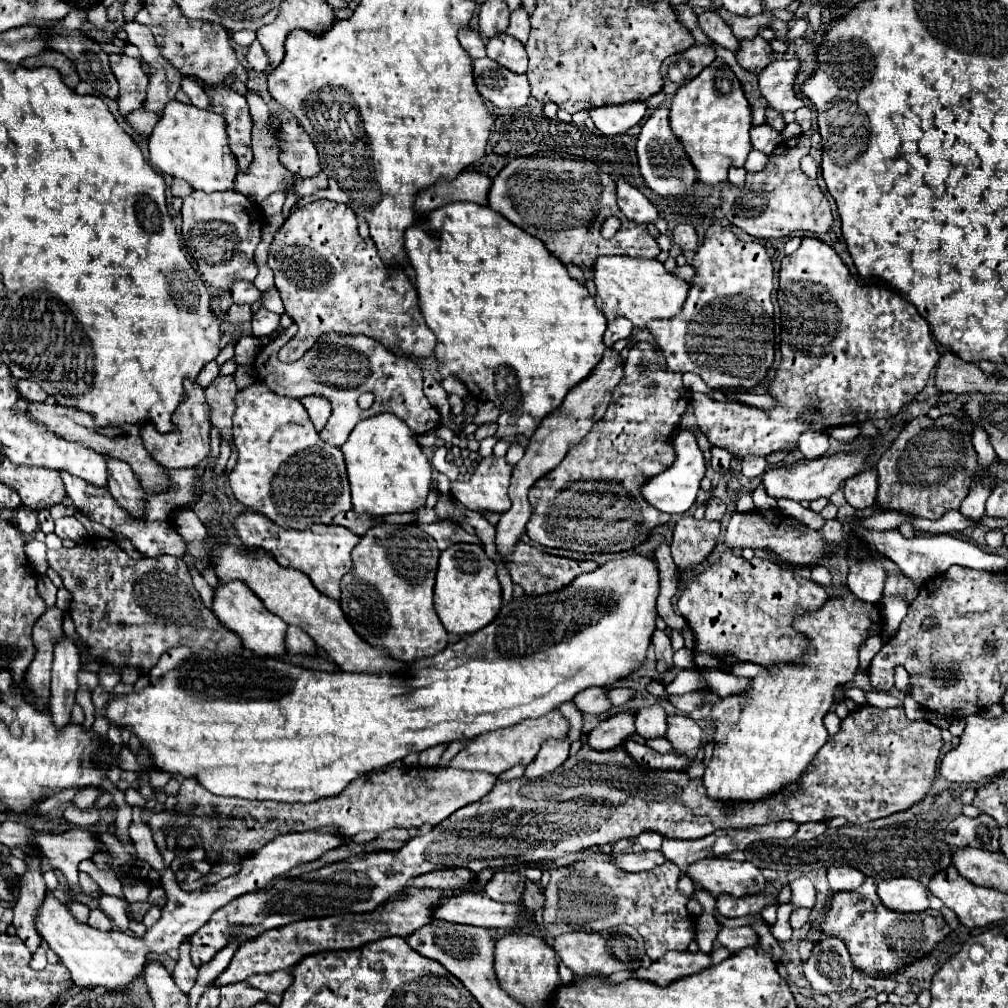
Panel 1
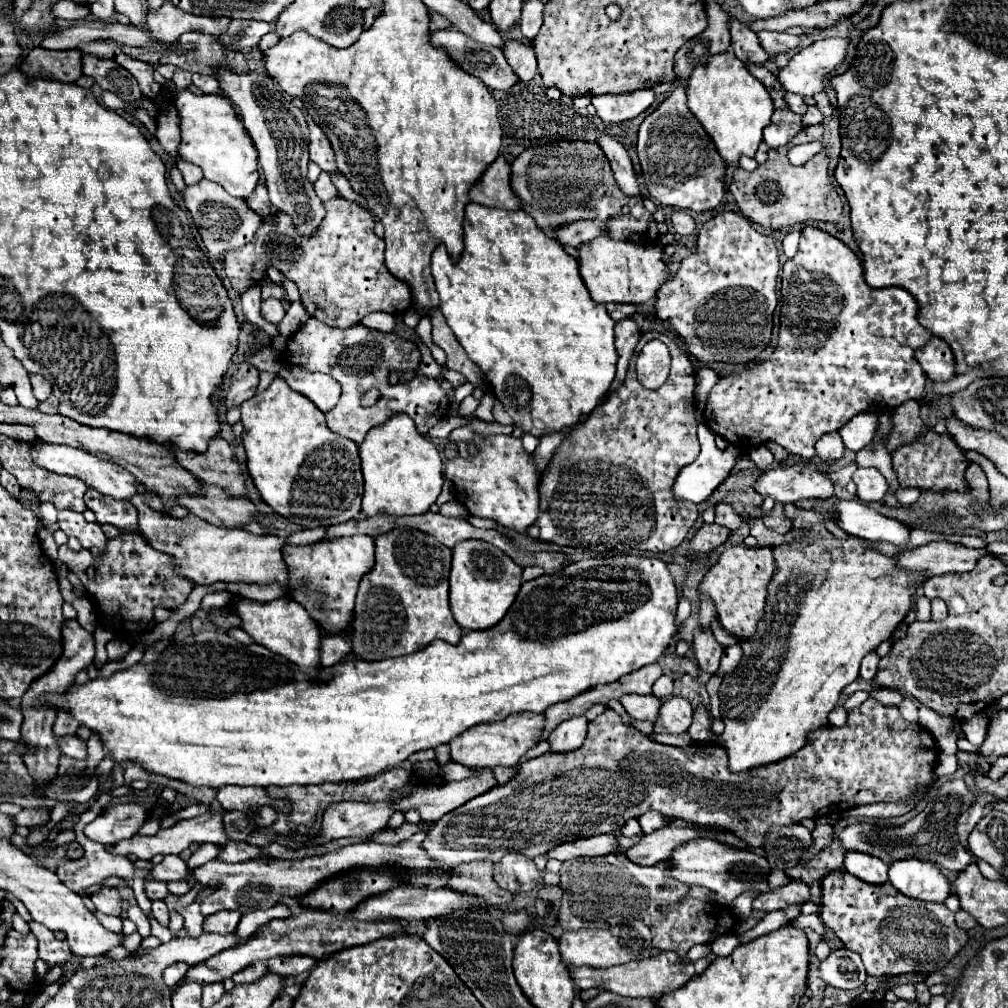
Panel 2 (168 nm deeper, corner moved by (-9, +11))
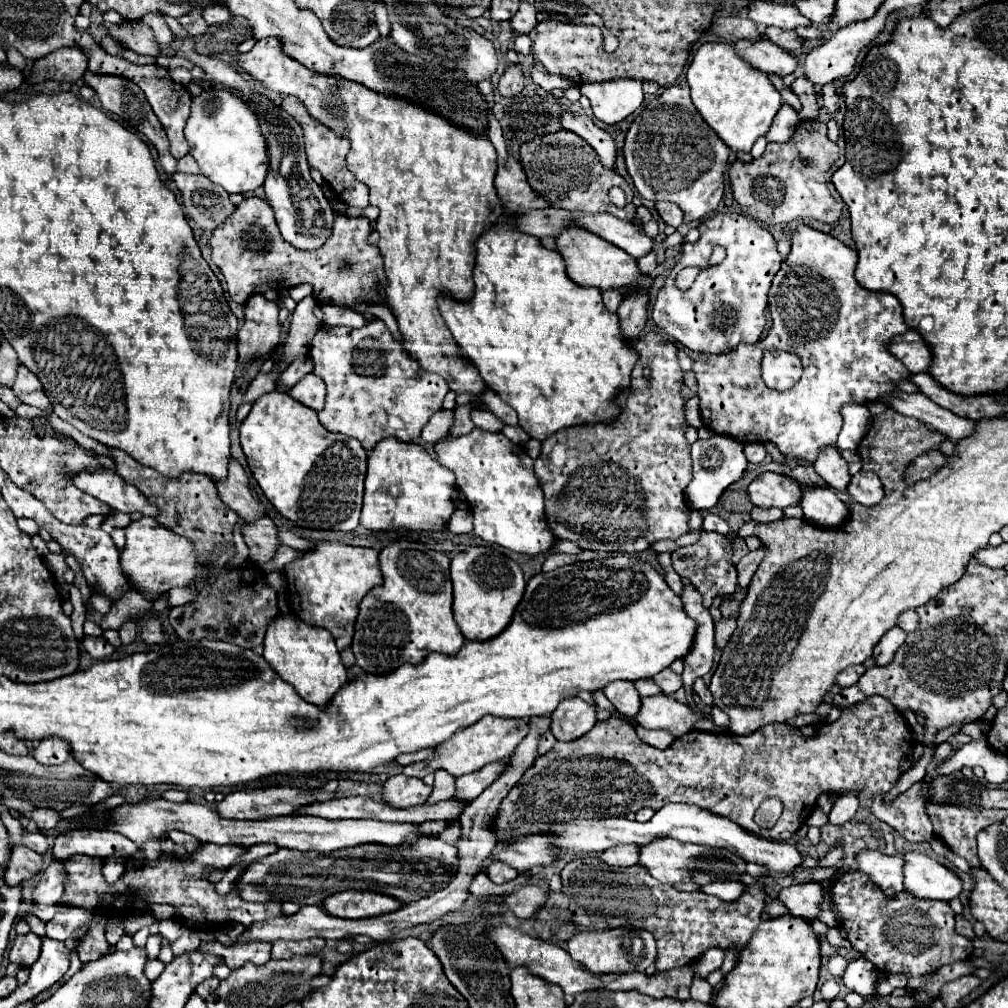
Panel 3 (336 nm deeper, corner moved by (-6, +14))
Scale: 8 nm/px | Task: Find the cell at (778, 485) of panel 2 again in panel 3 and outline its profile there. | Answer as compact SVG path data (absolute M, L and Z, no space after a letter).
M767 471L755 477L749 485L749 497L757 507L785 509L801 501L801 483L793 477Z

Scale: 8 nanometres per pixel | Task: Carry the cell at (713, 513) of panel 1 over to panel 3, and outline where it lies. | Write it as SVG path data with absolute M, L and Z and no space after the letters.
M707 513L705 519L703 519L703 529L705 529L705 531L717 531L717 533L727 535L729 523L727 523L723 517L715 515L715 513Z

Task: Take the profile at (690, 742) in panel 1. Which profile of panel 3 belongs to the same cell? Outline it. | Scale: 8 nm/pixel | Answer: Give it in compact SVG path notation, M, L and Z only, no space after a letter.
M661 693L655 697L645 697L635 719L647 731L663 729L673 737L681 737L693 729L695 713L675 697Z

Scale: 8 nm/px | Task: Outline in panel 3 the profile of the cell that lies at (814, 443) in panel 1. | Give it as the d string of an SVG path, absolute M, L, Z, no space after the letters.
M827 445L819 451L819 457L815 461L815 471L835 489L845 491L849 483L849 473L847 473L847 463L841 457L839 449L835 445Z

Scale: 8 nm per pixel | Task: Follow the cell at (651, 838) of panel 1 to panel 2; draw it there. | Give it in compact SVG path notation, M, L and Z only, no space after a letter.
M644 812L644 816L640 816L640 818L638 818L638 822L640 822L642 830L648 834L648 832L654 832L654 830L662 828L664 818L662 818L662 814L660 814L660 812Z

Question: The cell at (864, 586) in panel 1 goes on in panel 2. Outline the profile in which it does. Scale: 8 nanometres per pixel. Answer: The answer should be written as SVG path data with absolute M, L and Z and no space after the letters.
M930 542L926 546L900 552L896 560L900 568L926 570L930 576L940 576L950 572L968 572L986 554L986 550L970 550L960 544Z

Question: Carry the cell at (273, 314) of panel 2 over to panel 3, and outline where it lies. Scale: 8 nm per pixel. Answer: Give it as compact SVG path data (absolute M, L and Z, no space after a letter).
M253 295L245 303L245 323L239 331L239 359L245 363L251 357L261 357L281 343L281 325L277 319L279 303L267 301L263 295Z

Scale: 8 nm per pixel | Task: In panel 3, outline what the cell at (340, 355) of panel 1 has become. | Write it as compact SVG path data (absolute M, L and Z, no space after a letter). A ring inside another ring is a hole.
M381 319L361 329L319 327L311 341L309 357L313 361L313 373L327 385L327 403L319 411L321 425L329 431L359 439L367 451L385 437L417 441L421 429L441 409L443 397L449 391L441 375L421 369L419 361L405 353L403 345L393 339ZM395 421L403 421L405 427Z

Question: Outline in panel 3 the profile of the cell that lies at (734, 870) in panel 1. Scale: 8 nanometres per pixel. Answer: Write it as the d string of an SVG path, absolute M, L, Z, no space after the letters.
M659 837L657 841L651 841L649 845L641 847L639 865L645 865L657 881L669 883L669 885L675 885L681 881L693 881L697 885L709 885L715 881L733 881L733 879L741 879L747 867L743 859L733 857L725 851L717 851L715 847L707 847L707 845L681 843L673 837Z

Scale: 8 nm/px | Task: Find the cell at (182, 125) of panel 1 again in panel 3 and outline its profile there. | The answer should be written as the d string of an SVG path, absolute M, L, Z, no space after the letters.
M211 91L193 97L185 139L191 147L189 153L199 163L201 173L213 183L221 185L225 191L245 195L263 185L269 167L265 141L253 109L239 95L231 91Z

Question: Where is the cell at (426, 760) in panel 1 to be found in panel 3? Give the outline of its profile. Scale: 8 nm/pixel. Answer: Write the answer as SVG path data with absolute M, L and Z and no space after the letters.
M437 769L435 771L435 785L433 785L433 793L427 799L427 805L431 803L439 803L443 799L451 799L455 793L455 777L451 773L447 773L445 769Z

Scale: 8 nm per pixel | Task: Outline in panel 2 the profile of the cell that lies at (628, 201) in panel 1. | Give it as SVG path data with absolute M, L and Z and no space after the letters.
M600 134L596 138L596 142L602 148L602 152L606 154L620 190L626 192L628 196L636 196L638 182L636 182L636 174L634 174L634 168L632 168L632 162L630 162L626 148L614 136L608 136L608 134Z

